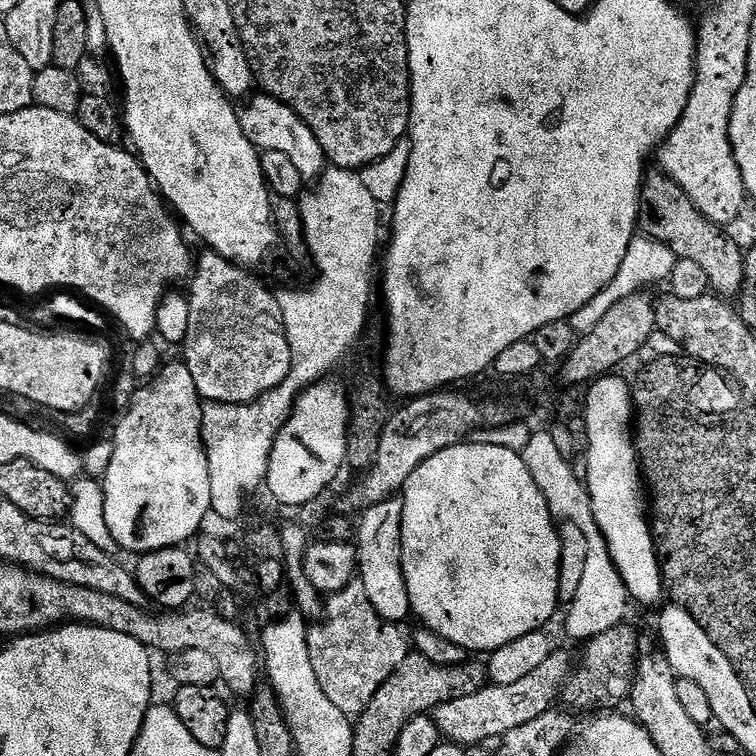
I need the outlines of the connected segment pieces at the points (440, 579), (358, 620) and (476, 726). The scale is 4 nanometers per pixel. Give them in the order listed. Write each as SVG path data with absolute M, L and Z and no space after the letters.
M461 442L426 458L418 470L410 474L402 489L402 570L406 578L406 590L410 594L411 615L420 619L419 623L434 634L442 634L450 642L454 642L465 653L484 652L491 654L506 642L514 642L514 638L522 638L522 634L539 632L544 623L556 612L556 604L560 599L560 530L557 521L548 509L542 490L538 490L538 482L534 482L530 470L526 470L523 455L506 446L476 445Z
M358 582L347 584L327 597L322 619L316 623L320 622L307 629L310 650L307 667L314 670L314 678L318 678L318 686L322 686L326 698L348 717L355 718L364 711L370 698L374 698L382 682L394 674L402 658L408 656L409 641L397 625L389 624L376 613L366 590Z
M553 650L546 662L538 666L538 670L526 674L526 678L521 678L518 682L489 683L474 694L459 696L438 705L434 710L434 719L441 737L454 744L469 746L468 744L480 744L483 740L495 741L503 738L510 730L518 730L518 726L526 726L526 722L534 722L534 718L555 705L552 703L561 695L573 667L574 656L568 652Z

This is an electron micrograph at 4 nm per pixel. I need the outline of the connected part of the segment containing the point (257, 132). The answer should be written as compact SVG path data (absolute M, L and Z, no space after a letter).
M256 95L247 101L249 104L245 108L239 109L240 125L246 138L250 138L250 142L260 152L278 150L278 154L286 154L286 158L294 162L298 174L305 182L315 181L326 167L324 151L322 146L318 146L318 138L314 138L306 122L302 122L302 118L298 118L298 114L290 110L290 106L286 106L273 96Z

